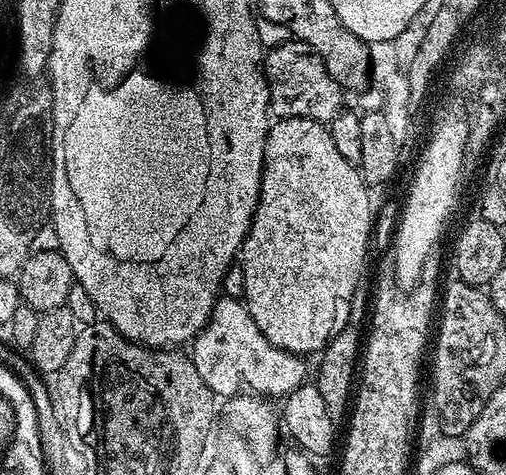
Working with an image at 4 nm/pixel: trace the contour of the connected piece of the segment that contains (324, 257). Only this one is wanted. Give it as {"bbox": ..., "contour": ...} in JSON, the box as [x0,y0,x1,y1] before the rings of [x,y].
{"bbox":[240,119,372,357],"contour":[[[278,119],[271,126],[266,138],[266,152],[264,153],[264,169],[262,170],[262,195],[258,199],[258,213],[254,216],[254,223],[250,226],[250,234],[242,244],[240,252],[240,267],[242,263],[242,291],[246,308],[252,313],[252,321],[256,321],[260,333],[282,349],[299,357],[310,357],[310,354],[325,351],[333,339],[348,325],[350,311],[354,307],[354,297],[359,294],[362,274],[366,271],[366,254],[370,251],[370,212],[372,206],[367,191],[366,182],[362,179],[362,172],[355,164],[344,161],[343,155],[336,150],[330,136],[330,128],[325,123],[310,119]]]}

